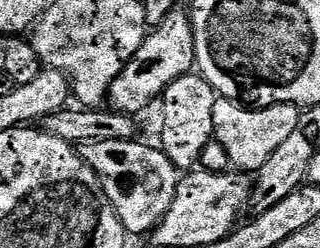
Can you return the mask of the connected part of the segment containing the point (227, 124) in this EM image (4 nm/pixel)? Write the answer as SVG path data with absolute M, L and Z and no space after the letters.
M219 98L212 109L212 125L216 143L230 158L231 168L242 173L256 173L276 153L279 145L300 125L299 108L292 103L273 103L270 107L244 107L230 99Z

